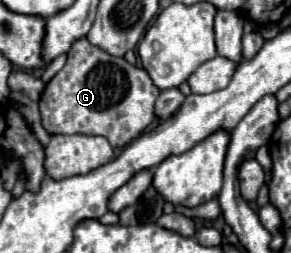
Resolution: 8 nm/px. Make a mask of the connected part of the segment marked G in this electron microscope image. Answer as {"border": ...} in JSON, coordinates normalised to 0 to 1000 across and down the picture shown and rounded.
{"border":[[[285,146],[251,170],[223,265],[155,336],[134,431],[148,502],[175,534],[347,534],[368,542],[395,589],[423,589],[540,470],[533,399],[546,368],[498,273],[436,249],[423,225],[361,209]]]}

